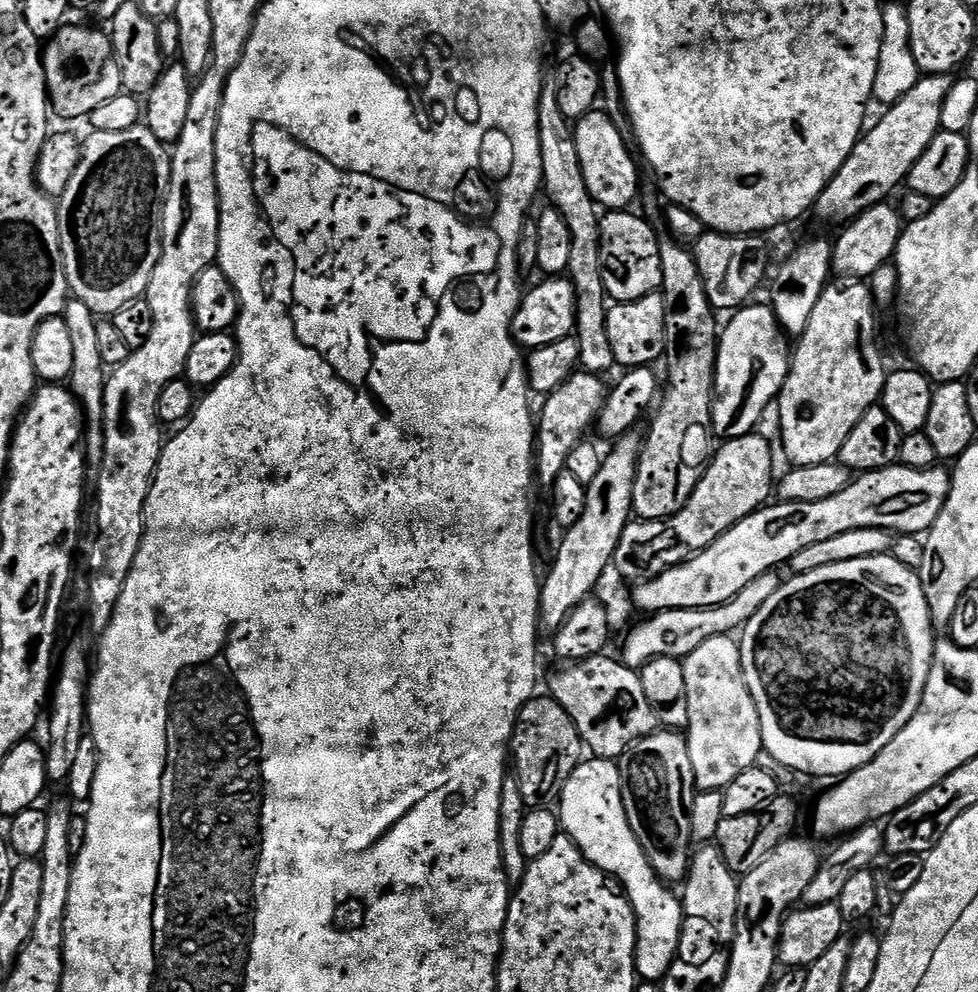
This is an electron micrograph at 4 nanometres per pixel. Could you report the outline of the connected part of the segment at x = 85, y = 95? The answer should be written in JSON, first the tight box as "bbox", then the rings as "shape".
{"bbox":[42,23,124,120],"shape":[[[69,23],[47,37],[42,48],[44,73],[48,83],[48,98],[53,113],[68,120],[87,118],[102,102],[121,95],[124,83],[118,66],[113,62],[112,41],[107,31],[79,28]]]}

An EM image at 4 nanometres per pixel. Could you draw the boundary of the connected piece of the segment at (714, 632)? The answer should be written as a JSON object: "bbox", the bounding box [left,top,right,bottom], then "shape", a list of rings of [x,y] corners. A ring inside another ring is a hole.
{"bbox":[623,570,782,670],"shape":[[[773,570],[754,578],[746,590],[742,590],[733,600],[727,600],[724,604],[710,606],[709,608],[671,608],[665,612],[653,612],[641,624],[636,624],[628,632],[624,640],[623,663],[629,668],[637,670],[649,664],[654,658],[674,658],[683,661],[702,642],[706,642],[715,636],[726,636],[736,634],[743,629],[745,624],[762,610],[762,605],[778,590],[782,583],[782,576],[779,571]]]}

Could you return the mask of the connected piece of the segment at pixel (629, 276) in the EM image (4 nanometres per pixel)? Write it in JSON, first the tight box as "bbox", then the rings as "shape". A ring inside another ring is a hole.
{"bbox":[600,210,662,304],"shape":[[[608,210],[600,217],[600,241],[602,242],[602,282],[604,290],[609,301],[621,304],[622,302],[634,302],[638,298],[642,298],[651,292],[660,292],[662,286],[662,258],[660,257],[660,237],[657,236],[655,230],[648,225],[648,221],[643,215],[632,213],[632,210]]]}

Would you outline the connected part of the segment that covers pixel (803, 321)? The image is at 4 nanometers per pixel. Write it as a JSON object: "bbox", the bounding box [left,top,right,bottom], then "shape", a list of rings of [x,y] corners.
{"bbox":[770,240,833,338],"shape":[[[804,240],[784,260],[784,265],[771,277],[772,300],[770,307],[789,337],[799,338],[814,314],[814,305],[822,298],[822,290],[833,279],[832,245],[829,240]]]}

